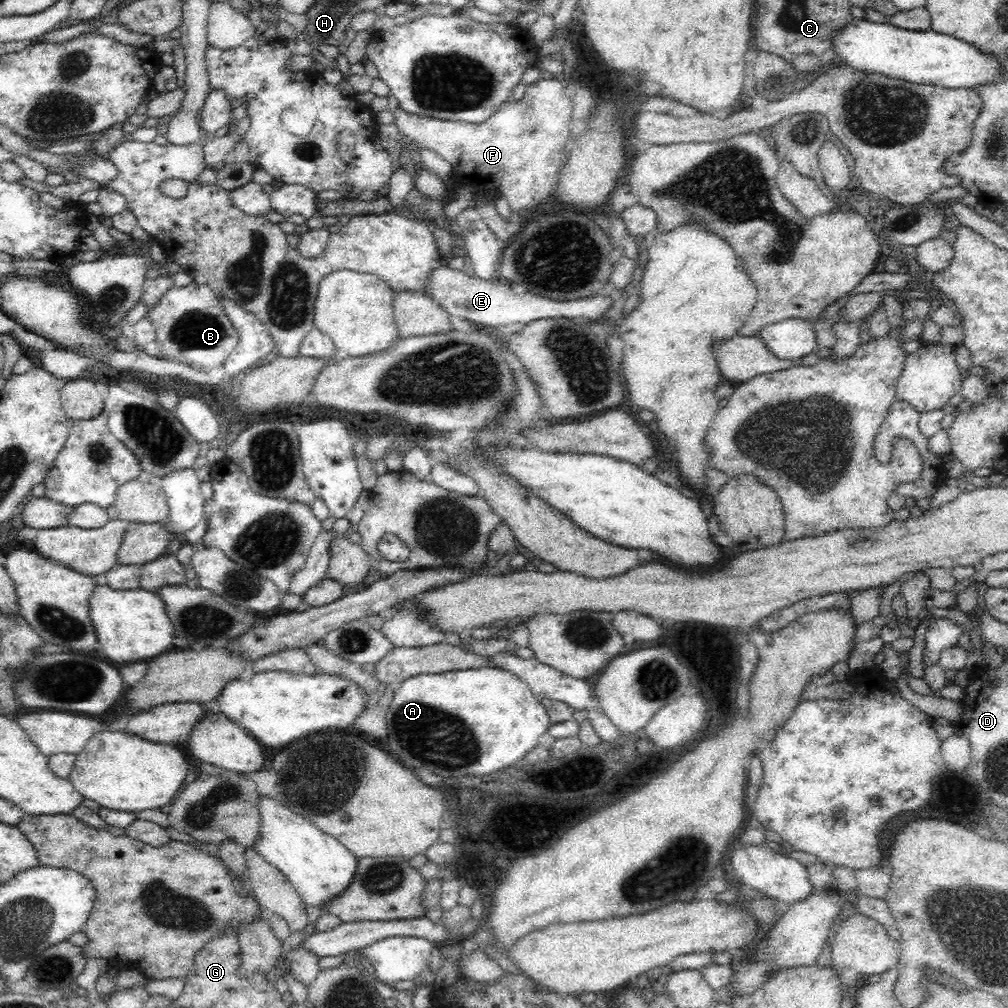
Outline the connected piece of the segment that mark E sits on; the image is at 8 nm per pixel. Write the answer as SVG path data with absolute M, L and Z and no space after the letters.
M446 264L429 272L425 290L440 303L440 306L448 311L448 314L469 320L474 326L476 324L496 326L496 328L501 326L499 329L506 335L502 337L506 338L522 330L524 325L534 318L566 317L571 319L585 318L585 320L594 321L601 317L613 304L610 296L602 294L570 302L550 302L550 300L540 298L540 296L514 293L508 284L495 283L476 276L471 277L460 269L447 267Z

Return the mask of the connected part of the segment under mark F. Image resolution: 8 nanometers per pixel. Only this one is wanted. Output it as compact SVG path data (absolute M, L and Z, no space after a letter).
M543 75L541 79L528 84L522 100L510 99L504 102L495 114L492 114L481 124L469 124L462 121L438 121L436 118L418 117L407 114L400 108L394 112L395 124L398 130L413 140L413 145L426 148L442 156L450 164L450 176L452 184L446 185L442 199L432 199L422 193L417 187L412 187L394 211L407 216L419 216L423 220L434 221L445 214L454 192L462 188L471 188L477 198L483 194L492 194L494 200L504 198L510 206L510 211L520 208L532 208L541 200L544 200L553 192L552 186L556 179L556 173L561 170L560 159L563 158L566 143L570 138L570 125L572 122L573 103L568 94L564 92L564 83L553 76Z

